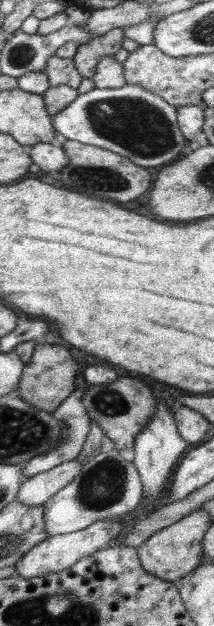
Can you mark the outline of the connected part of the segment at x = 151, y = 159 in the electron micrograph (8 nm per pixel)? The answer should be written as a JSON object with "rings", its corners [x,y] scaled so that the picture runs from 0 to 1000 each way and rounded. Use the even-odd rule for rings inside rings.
{"rings":[[[584,134],[565,141],[528,142],[444,139],[397,150],[364,150],[341,163],[243,188],[243,198],[266,214],[308,222],[519,240],[598,252],[640,265],[687,265],[687,270],[790,262],[874,241],[879,227],[836,204],[822,171],[771,163],[752,153],[715,150],[706,144],[678,144],[659,134]]]}

